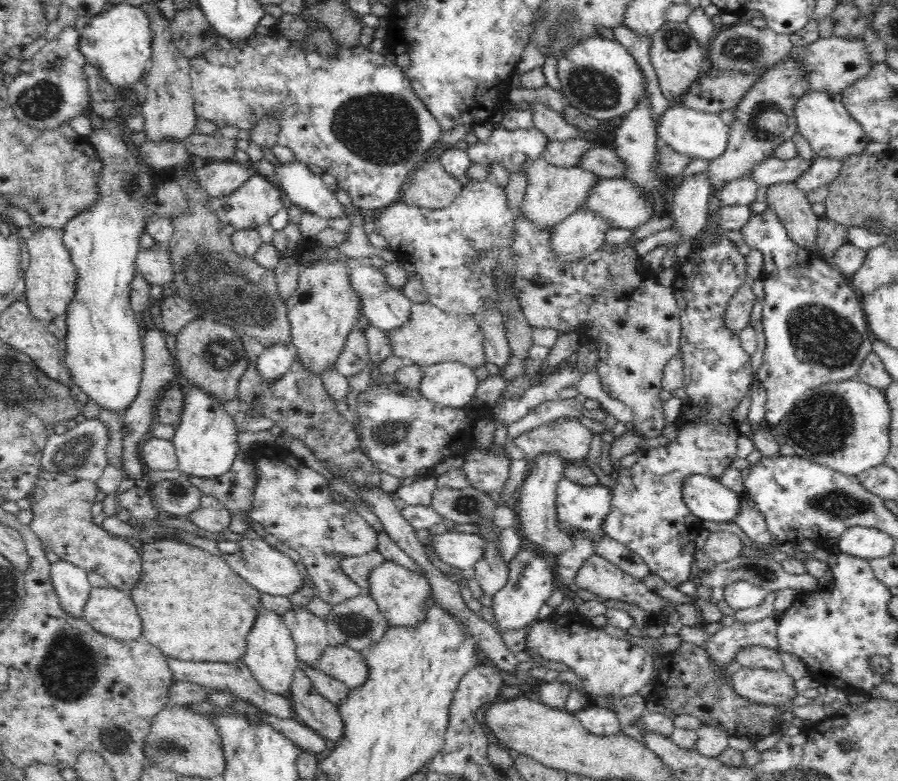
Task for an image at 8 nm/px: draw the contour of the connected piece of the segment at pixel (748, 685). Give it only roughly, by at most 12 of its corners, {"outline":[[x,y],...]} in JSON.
{"outline":[[740,668],[734,692],[750,702],[782,706],[798,694],[786,672]]}

